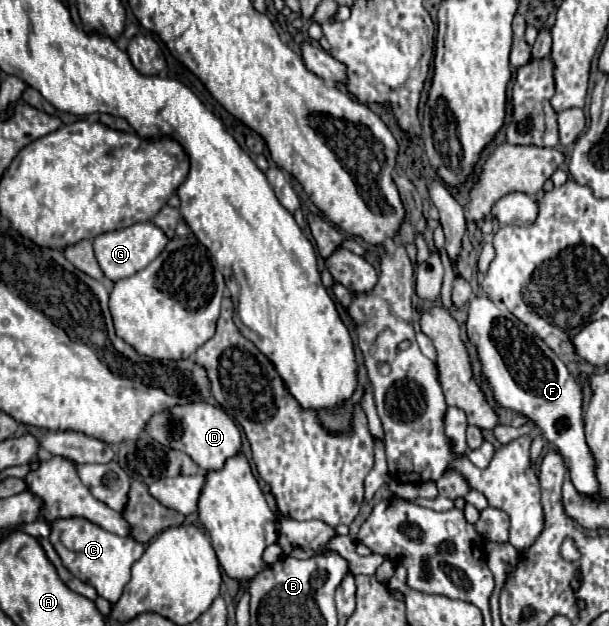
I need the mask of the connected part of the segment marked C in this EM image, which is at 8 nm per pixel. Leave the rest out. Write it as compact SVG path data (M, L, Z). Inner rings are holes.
M66 519L54 521L50 543L60 555L64 567L84 583L98 587L98 595L110 603L116 603L124 591L124 585L130 581L130 567L142 557L144 545L136 543L132 537L118 537L114 533L104 531L102 527L86 521L86 519Z

